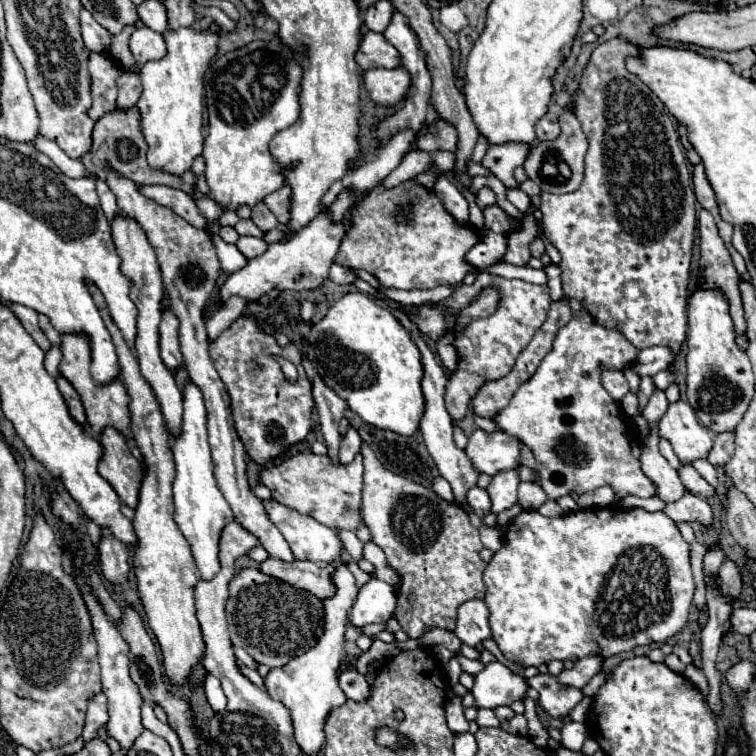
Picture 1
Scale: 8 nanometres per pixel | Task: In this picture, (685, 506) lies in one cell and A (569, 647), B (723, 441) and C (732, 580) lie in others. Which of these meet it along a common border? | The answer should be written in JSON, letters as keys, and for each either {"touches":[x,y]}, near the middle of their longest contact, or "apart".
{"A":{"touches":[669,516]},"B":"apart","C":"apart"}

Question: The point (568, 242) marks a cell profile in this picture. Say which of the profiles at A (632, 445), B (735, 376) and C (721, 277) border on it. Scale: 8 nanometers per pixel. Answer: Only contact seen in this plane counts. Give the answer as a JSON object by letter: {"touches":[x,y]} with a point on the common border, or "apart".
{"A":{"touches":[603,326]},"B":{"touches":[687,319]},"C":{"touches":[696,220]}}

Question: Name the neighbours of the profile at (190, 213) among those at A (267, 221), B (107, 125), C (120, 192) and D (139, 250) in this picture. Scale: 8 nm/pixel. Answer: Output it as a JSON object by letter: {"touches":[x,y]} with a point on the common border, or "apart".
{"A":"apart","B":{"touches":[165,184]},"C":{"touches":[169,209]},"D":"apart"}

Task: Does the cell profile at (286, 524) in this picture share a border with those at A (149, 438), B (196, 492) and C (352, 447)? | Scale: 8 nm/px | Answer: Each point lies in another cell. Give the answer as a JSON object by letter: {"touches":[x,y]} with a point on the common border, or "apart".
{"A":"apart","B":"apart","C":"apart"}

